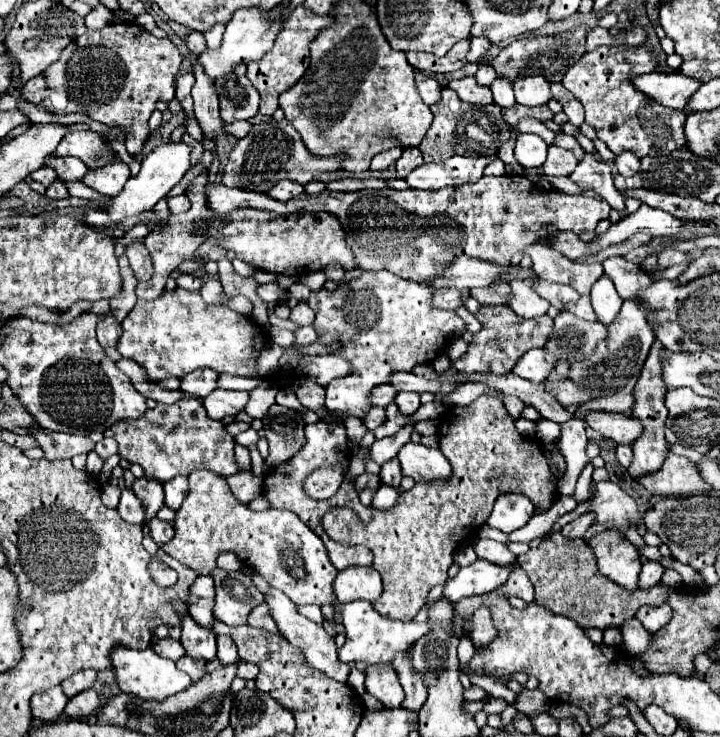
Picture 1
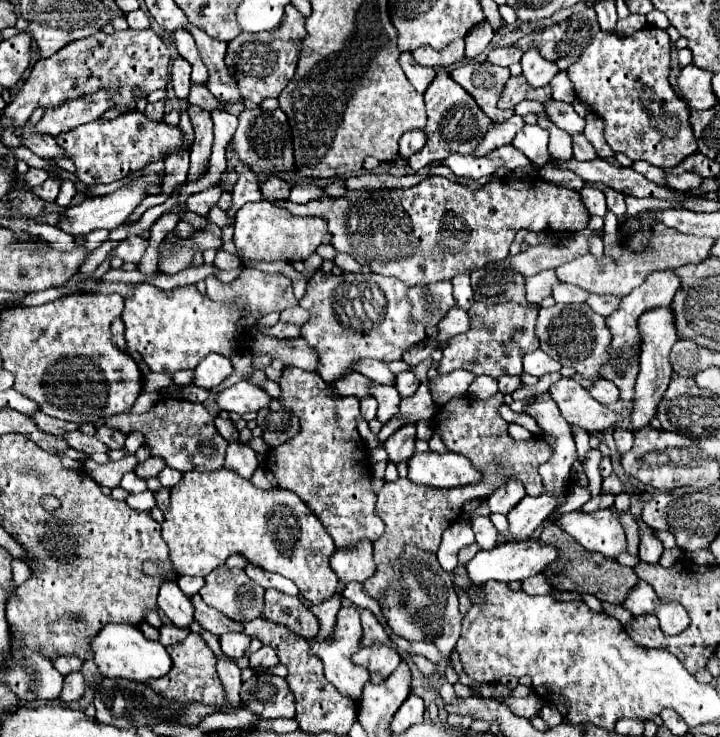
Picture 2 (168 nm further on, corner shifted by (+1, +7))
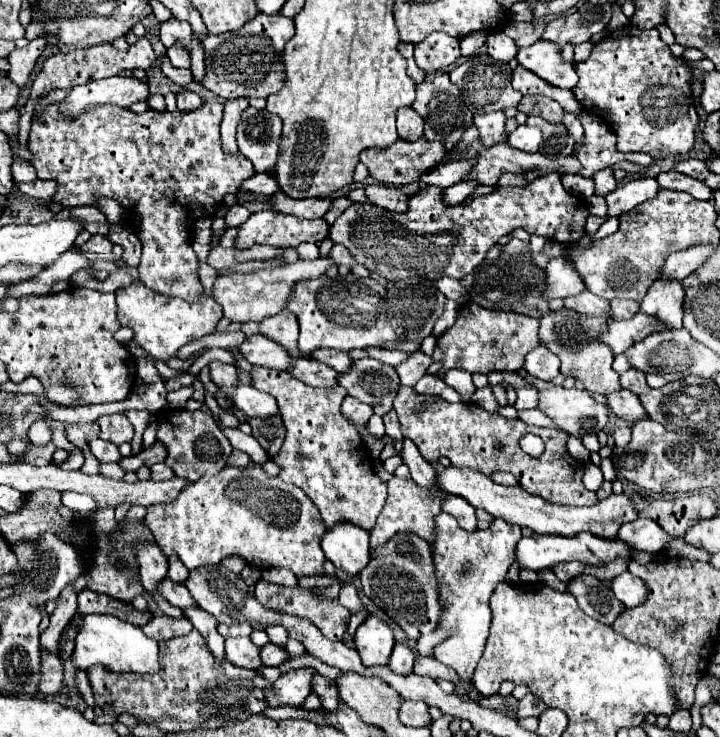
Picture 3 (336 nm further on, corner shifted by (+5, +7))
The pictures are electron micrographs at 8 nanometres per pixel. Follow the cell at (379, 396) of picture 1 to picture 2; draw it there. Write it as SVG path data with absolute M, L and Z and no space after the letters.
M350 371L348 375L344 375L344 379L336 379L336 383L332 383L332 385L334 385L334 389L336 389L340 395L344 395L344 397L346 397L346 395L354 395L354 397L362 399L362 397L368 397L368 395L370 395L370 393L368 393L370 383L372 383L372 381L370 381L368 377Z

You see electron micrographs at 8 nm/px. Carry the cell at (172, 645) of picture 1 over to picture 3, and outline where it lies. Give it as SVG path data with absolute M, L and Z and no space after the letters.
M160 615L160 617L152 617L144 627L142 631L152 637L152 639L158 639L158 641L168 641L168 639L174 639L174 637L182 637L182 635L188 635L192 631L192 623L182 617L182 619L172 619L168 615Z

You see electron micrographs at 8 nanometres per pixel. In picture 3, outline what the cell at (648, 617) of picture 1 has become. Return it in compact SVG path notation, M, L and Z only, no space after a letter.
M624 571L622 575L612 579L612 591L614 591L616 599L626 607L636 607L636 605L644 603L648 597L646 585L628 571Z

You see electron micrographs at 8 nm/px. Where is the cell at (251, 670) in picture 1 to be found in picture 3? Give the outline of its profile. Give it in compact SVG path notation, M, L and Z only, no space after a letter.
M268 643L260 649L260 659L262 659L264 667L278 667L280 663L286 661L286 651L280 649L280 647L274 647L272 643Z

